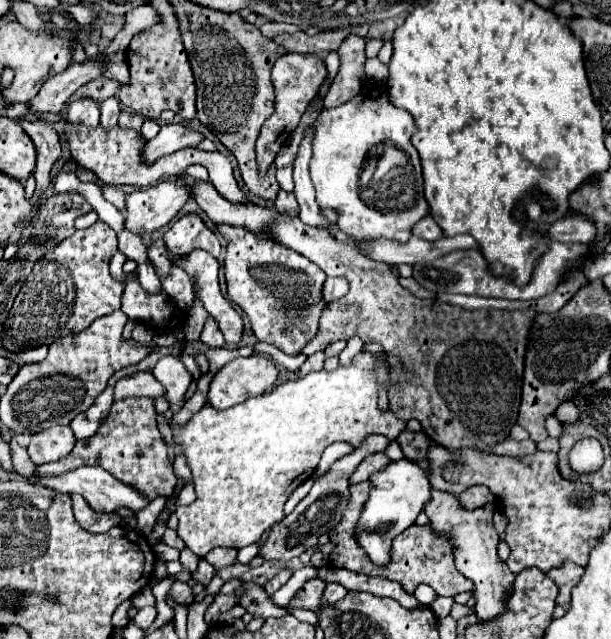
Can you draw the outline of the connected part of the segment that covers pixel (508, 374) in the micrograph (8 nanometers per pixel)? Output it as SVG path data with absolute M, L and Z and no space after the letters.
M187 174L171 176L171 180L181 180L189 186L193 186L193 200L199 204L199 208L217 224L233 224L233 226L245 226L257 230L269 230L277 242L283 246L303 254L311 262L315 262L327 276L345 276L349 282L349 292L341 300L329 302L325 306L325 312L319 320L319 332L317 336L301 350L301 354L311 356L319 350L325 350L331 342L337 340L349 340L351 336L359 336L363 342L377 342L385 348L385 354L391 362L391 374L393 374L393 386L389 388L389 404L391 410L399 416L399 420L419 420L423 426L423 432L437 444L443 444L447 448L479 448L489 452L491 446L499 440L505 440L509 436L511 426L517 420L519 404L521 404L521 384L523 384L523 368L525 368L525 348L529 338L529 328L533 328L533 320L537 316L535 310L493 310L493 308L479 308L479 310L467 310L461 306L453 306L441 300L421 300L413 296L409 290L405 290L399 282L393 270L387 264L369 260L361 254L357 254L351 246L339 244L329 232L323 228L307 228L299 220L299 216L279 214L269 208L261 208L255 204L233 204L225 200L209 182L197 182Z

